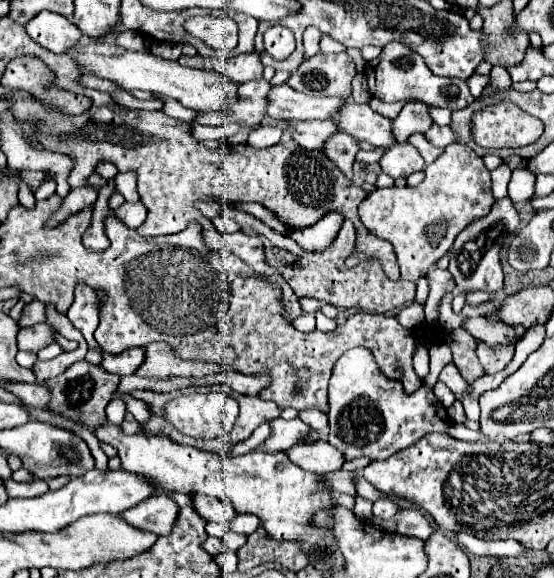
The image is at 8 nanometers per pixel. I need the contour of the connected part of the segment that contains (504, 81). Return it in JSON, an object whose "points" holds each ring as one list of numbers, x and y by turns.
{"points":[[494,66,494,68,492,68,492,72,490,72,490,76,492,76,494,84,492,84,490,88,486,88,486,92,484,92,484,94,496,92,496,88,508,88,508,86,512,84,510,74,508,74,508,72,506,72,506,68,502,68,502,66]]}

